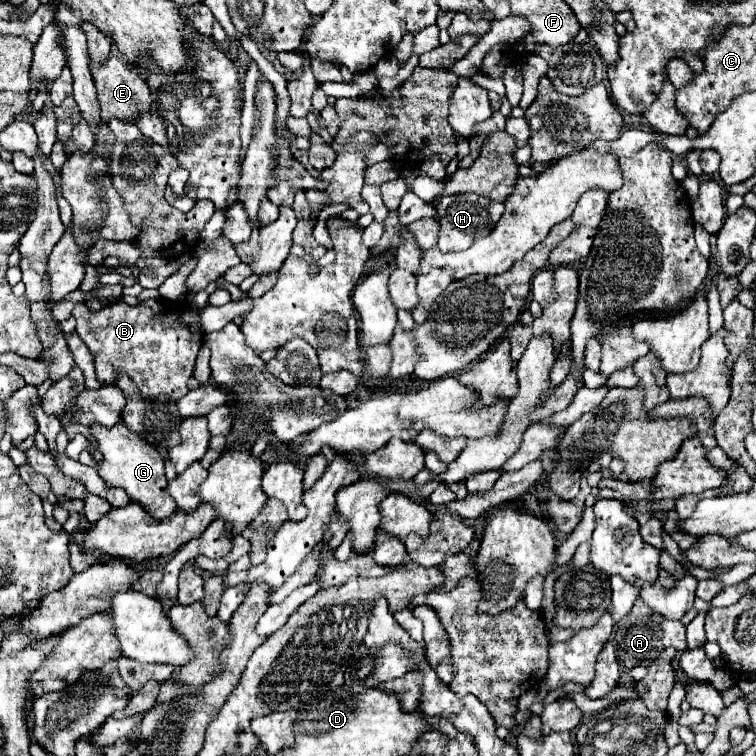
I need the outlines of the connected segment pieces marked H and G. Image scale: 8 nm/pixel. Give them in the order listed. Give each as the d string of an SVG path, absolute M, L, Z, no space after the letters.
M460 193L460 195L442 197L436 211L440 217L438 249L442 253L448 253L448 251L468 249L476 237L488 235L496 227L496 221L500 221L500 217L504 213L504 203L496 203L496 201L476 195L476 193Z
M122 421L116 423L112 429L102 425L92 425L90 431L98 443L98 451L102 453L102 461L96 463L100 477L112 487L122 487L132 497L132 501L140 503L152 517L156 519L170 517L176 511L176 501L172 501L166 489L168 483L164 475L162 455L150 443L146 443L136 433L132 433Z

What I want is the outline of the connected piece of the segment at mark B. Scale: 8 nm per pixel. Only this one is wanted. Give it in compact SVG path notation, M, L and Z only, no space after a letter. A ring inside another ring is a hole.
M146 299L134 307L116 301L116 305L106 305L104 309L100 309L100 313L92 313L92 309L88 309L84 303L78 303L72 315L76 317L76 333L94 355L96 377L104 377L104 383L114 383L114 377L120 377L120 373L124 373L138 385L142 397L168 395L176 401L188 393L186 381L192 377L198 349L204 343L204 335L200 329L200 309L196 309L188 301L174 303L168 299Z

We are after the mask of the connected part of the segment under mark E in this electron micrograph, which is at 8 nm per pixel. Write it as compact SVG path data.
M110 55L106 63L98 65L94 61L90 61L90 71L98 89L98 101L102 107L102 121L108 123L112 119L120 119L124 123L134 123L138 115L146 113L152 107L152 97L150 97L150 89L146 85L146 81L138 75L138 71L122 59L118 55Z

